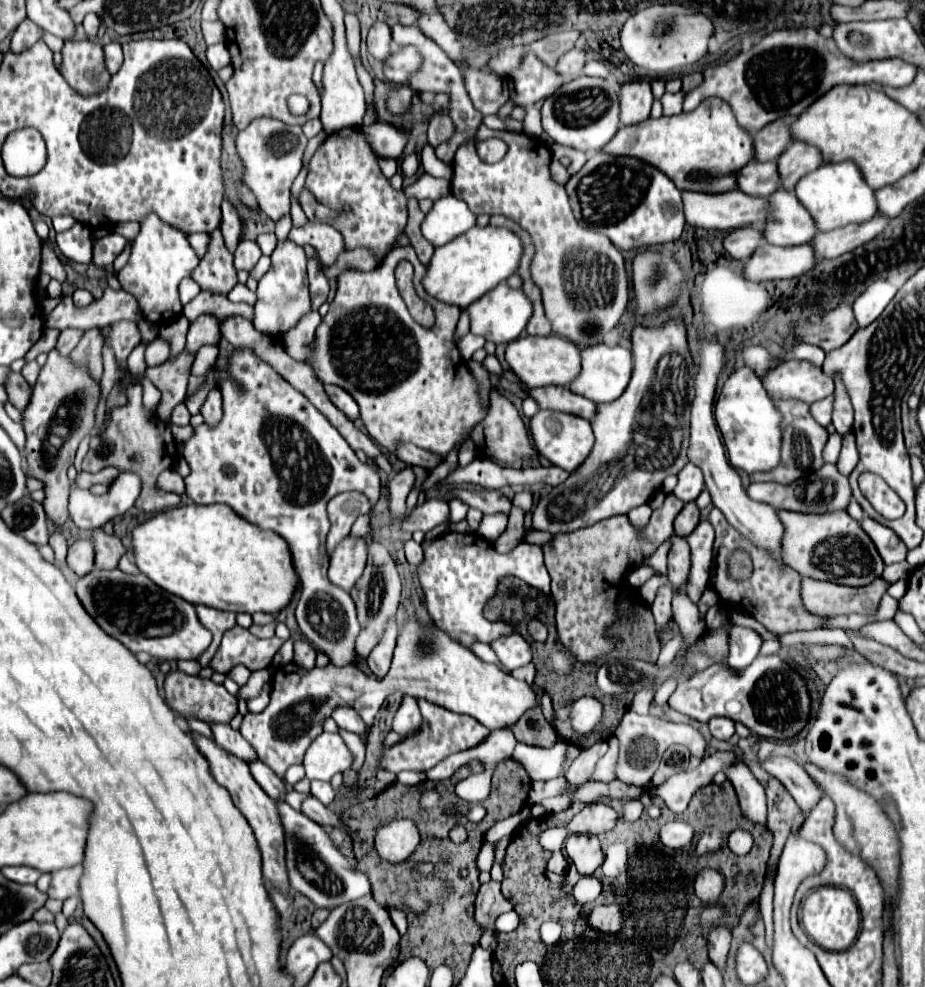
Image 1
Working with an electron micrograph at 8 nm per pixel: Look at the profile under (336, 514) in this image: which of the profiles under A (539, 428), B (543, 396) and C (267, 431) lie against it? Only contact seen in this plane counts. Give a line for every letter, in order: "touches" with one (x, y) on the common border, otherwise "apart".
A: apart
B: apart
C: touches (330, 519)

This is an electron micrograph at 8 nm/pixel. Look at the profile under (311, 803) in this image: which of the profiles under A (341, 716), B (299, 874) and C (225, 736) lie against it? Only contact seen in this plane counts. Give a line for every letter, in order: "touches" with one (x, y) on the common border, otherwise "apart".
A: apart
B: touches (312, 820)
C: apart

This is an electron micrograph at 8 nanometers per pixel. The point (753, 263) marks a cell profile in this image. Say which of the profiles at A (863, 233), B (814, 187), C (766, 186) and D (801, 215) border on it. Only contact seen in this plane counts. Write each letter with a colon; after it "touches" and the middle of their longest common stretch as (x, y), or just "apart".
A: touches (815, 252)
B: apart
C: apart
D: touches (787, 245)

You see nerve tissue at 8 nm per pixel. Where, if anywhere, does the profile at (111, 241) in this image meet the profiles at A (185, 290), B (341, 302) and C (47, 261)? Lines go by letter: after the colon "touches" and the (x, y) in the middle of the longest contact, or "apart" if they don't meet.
A: apart
B: apart
C: apart

